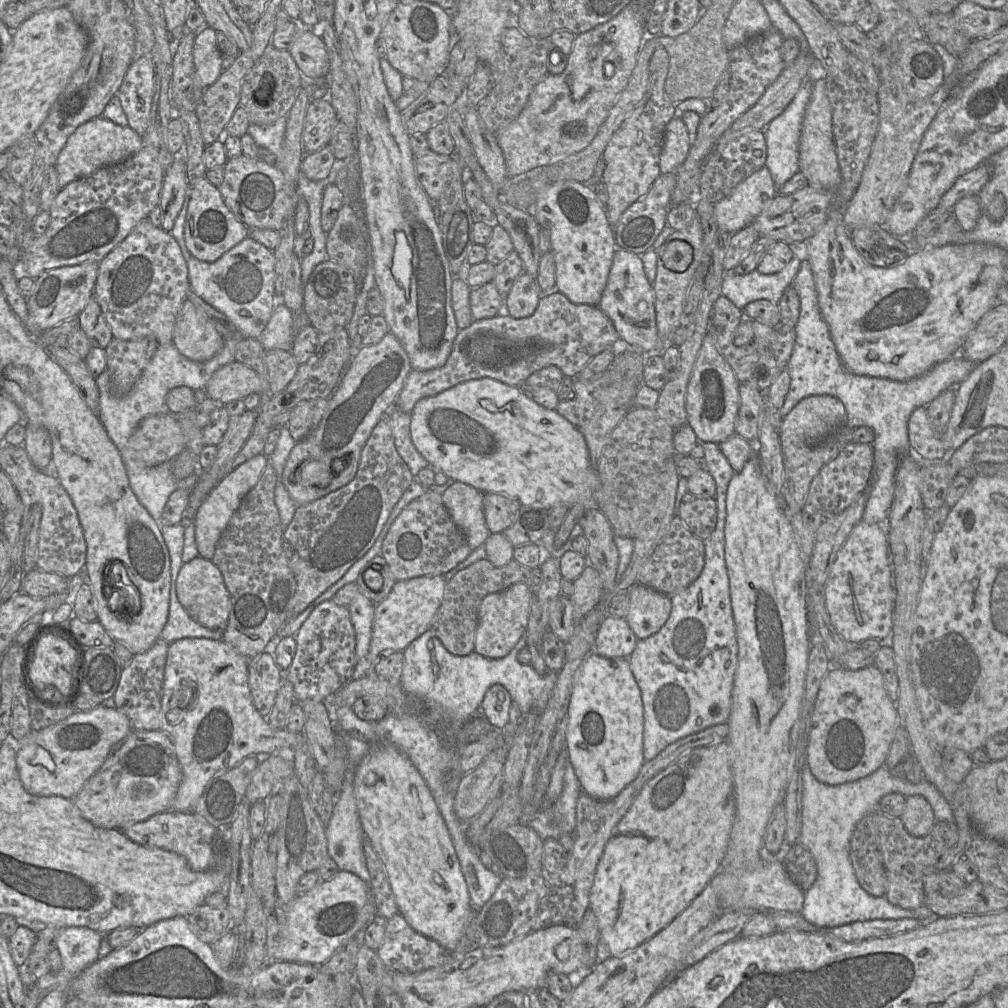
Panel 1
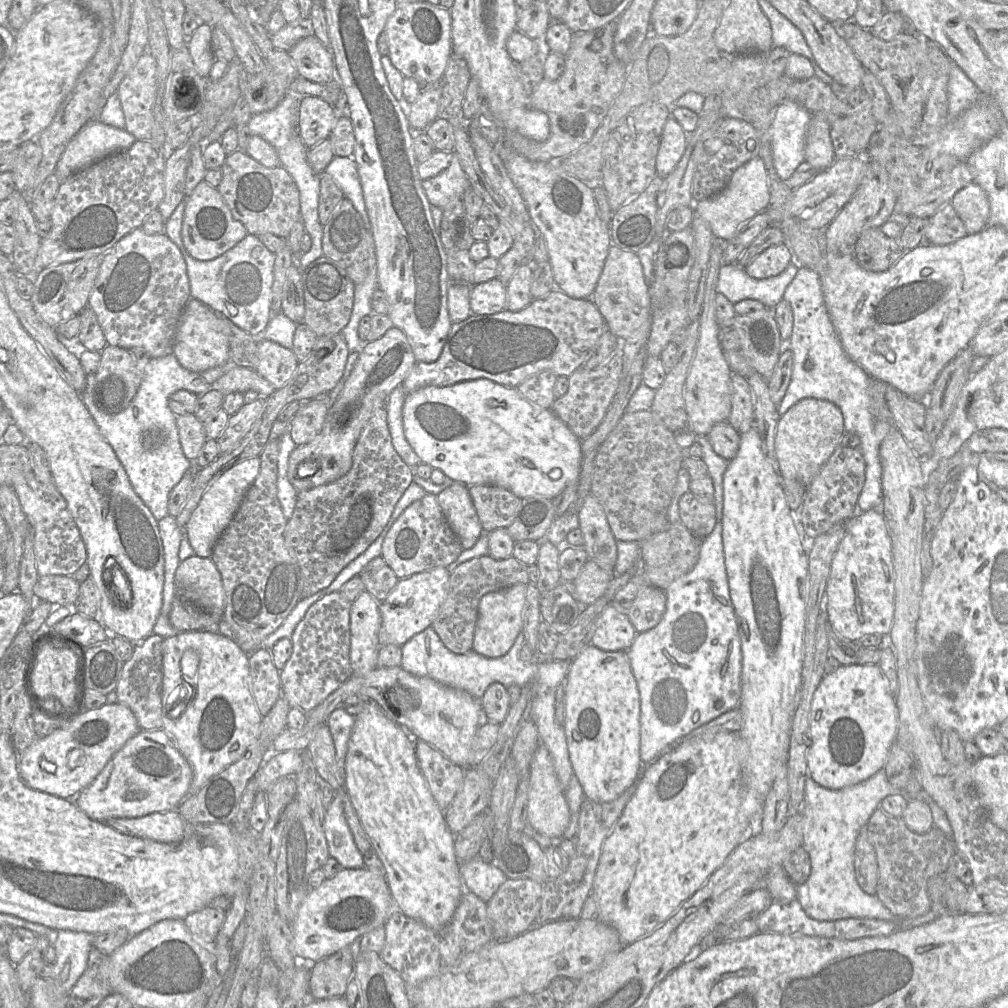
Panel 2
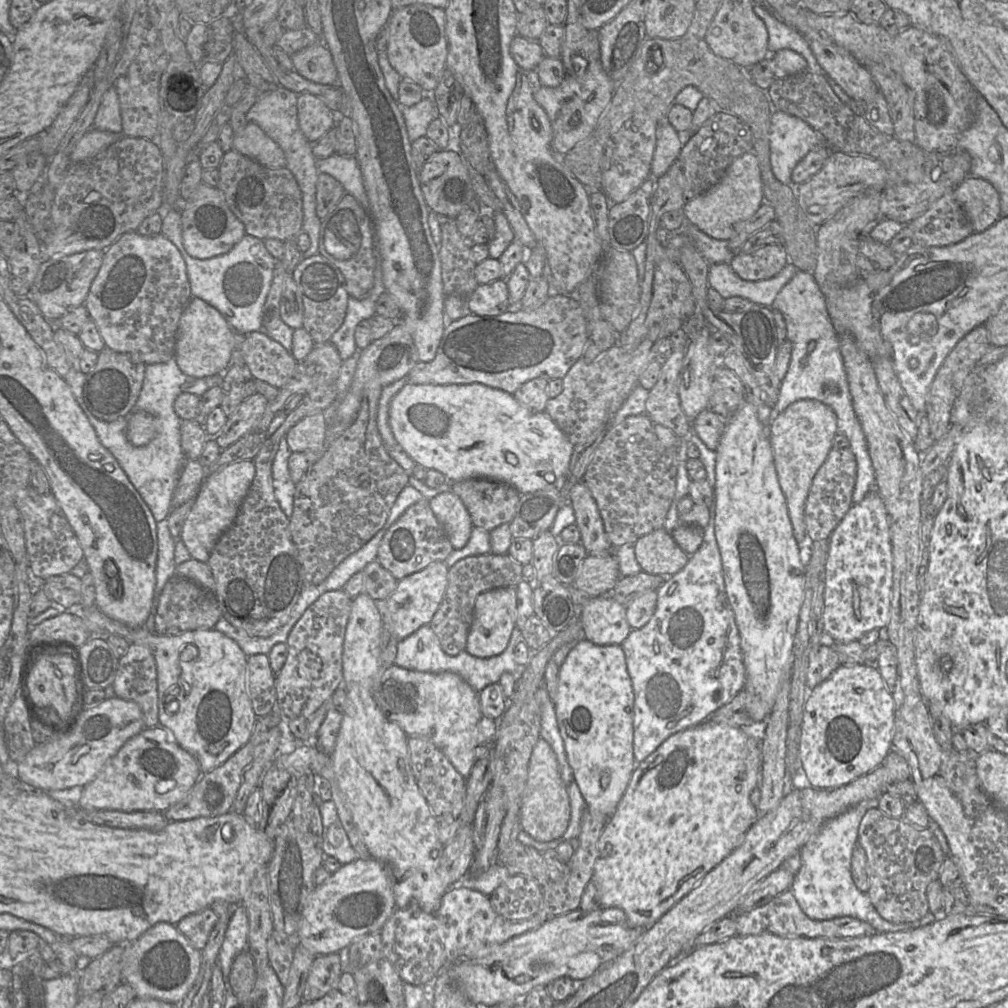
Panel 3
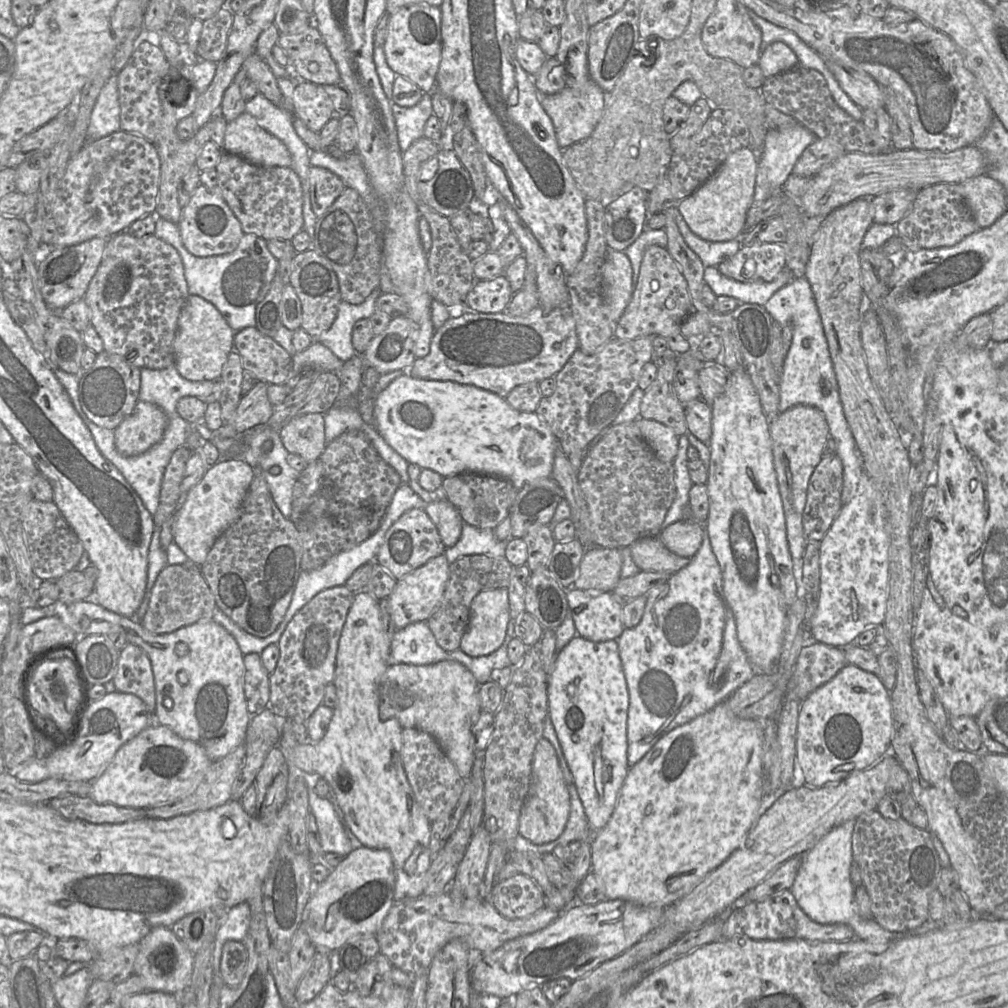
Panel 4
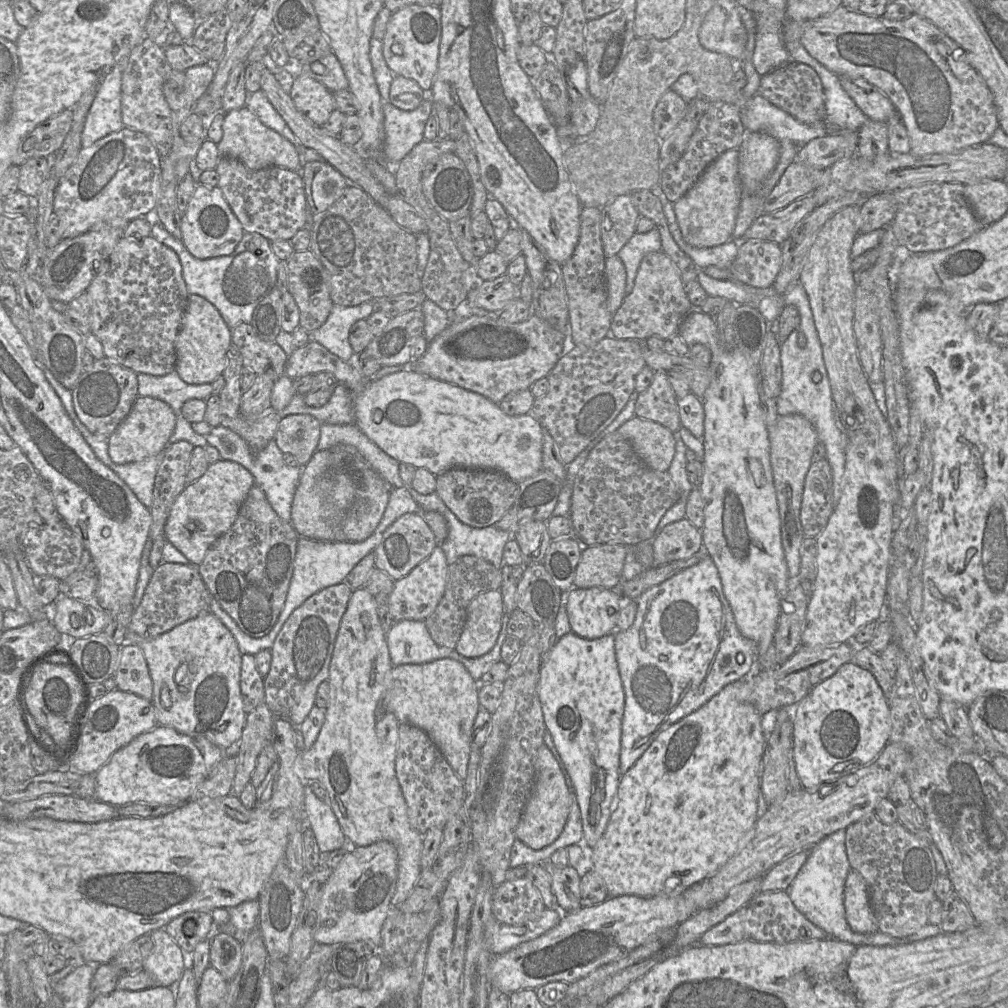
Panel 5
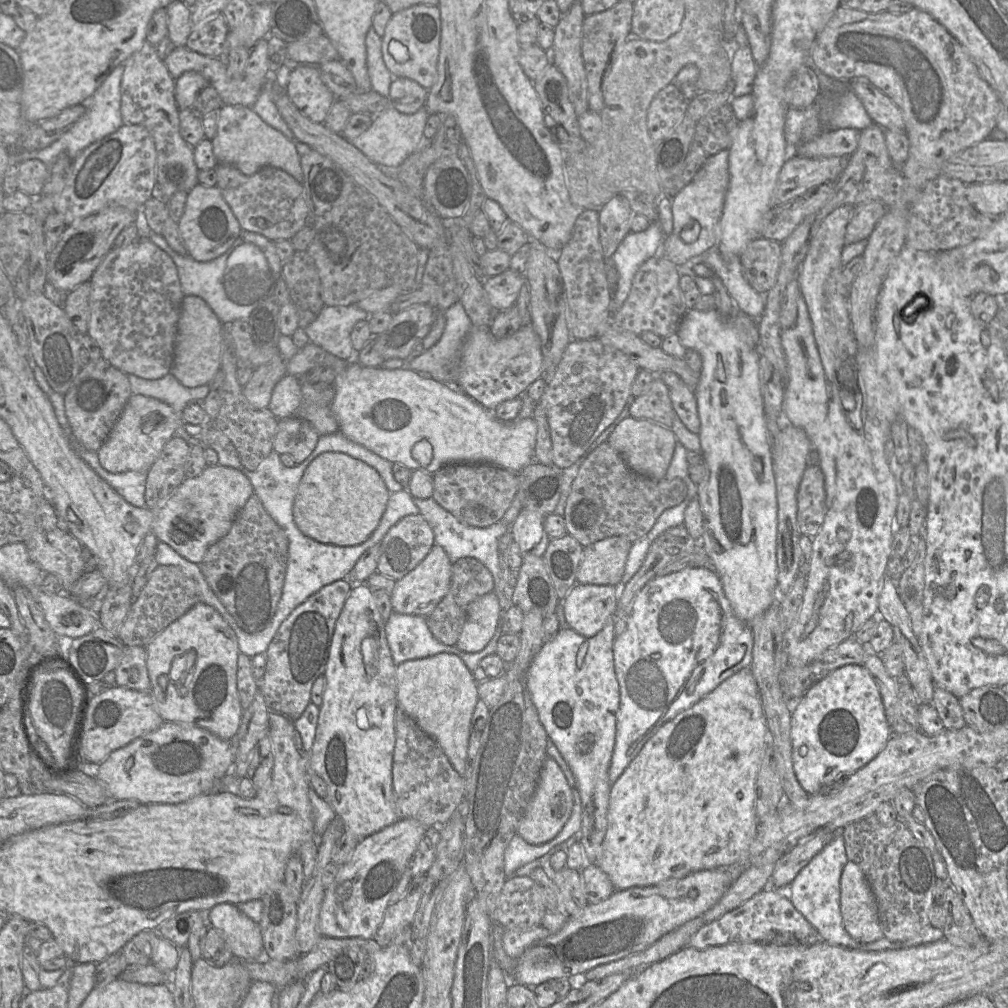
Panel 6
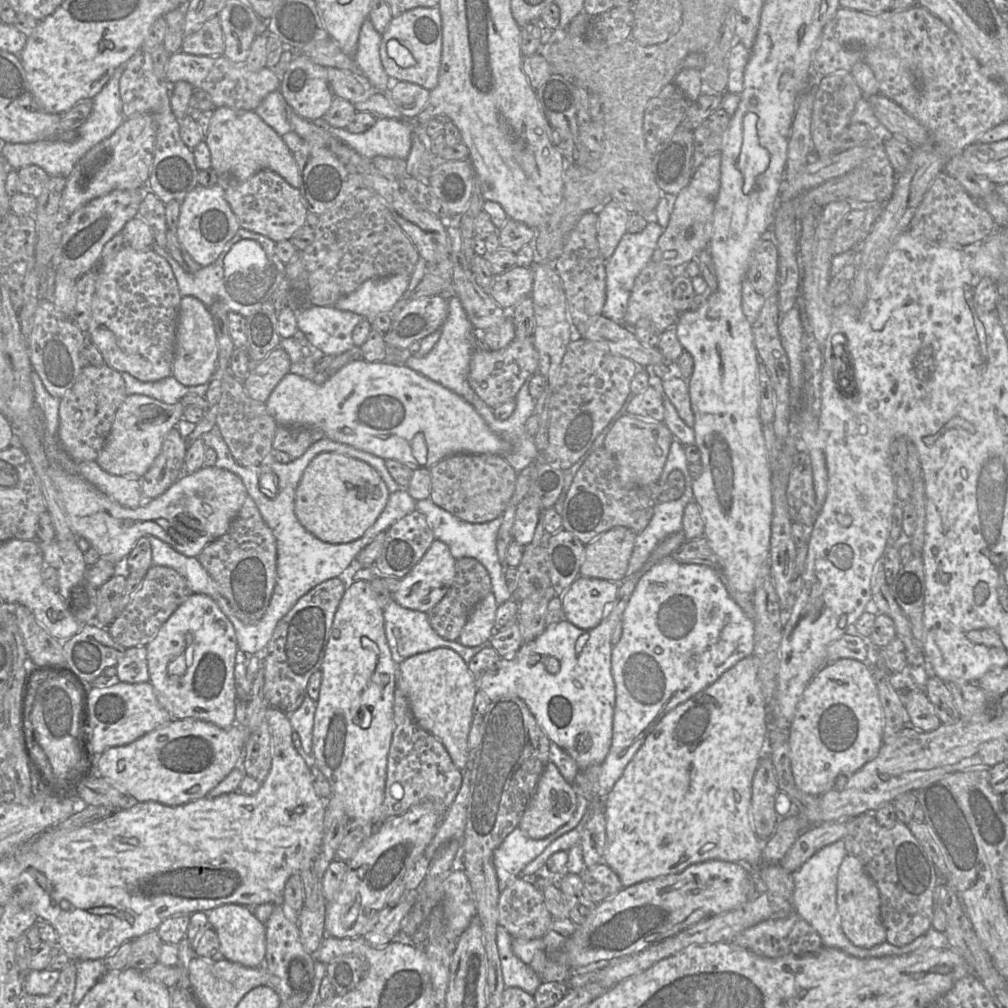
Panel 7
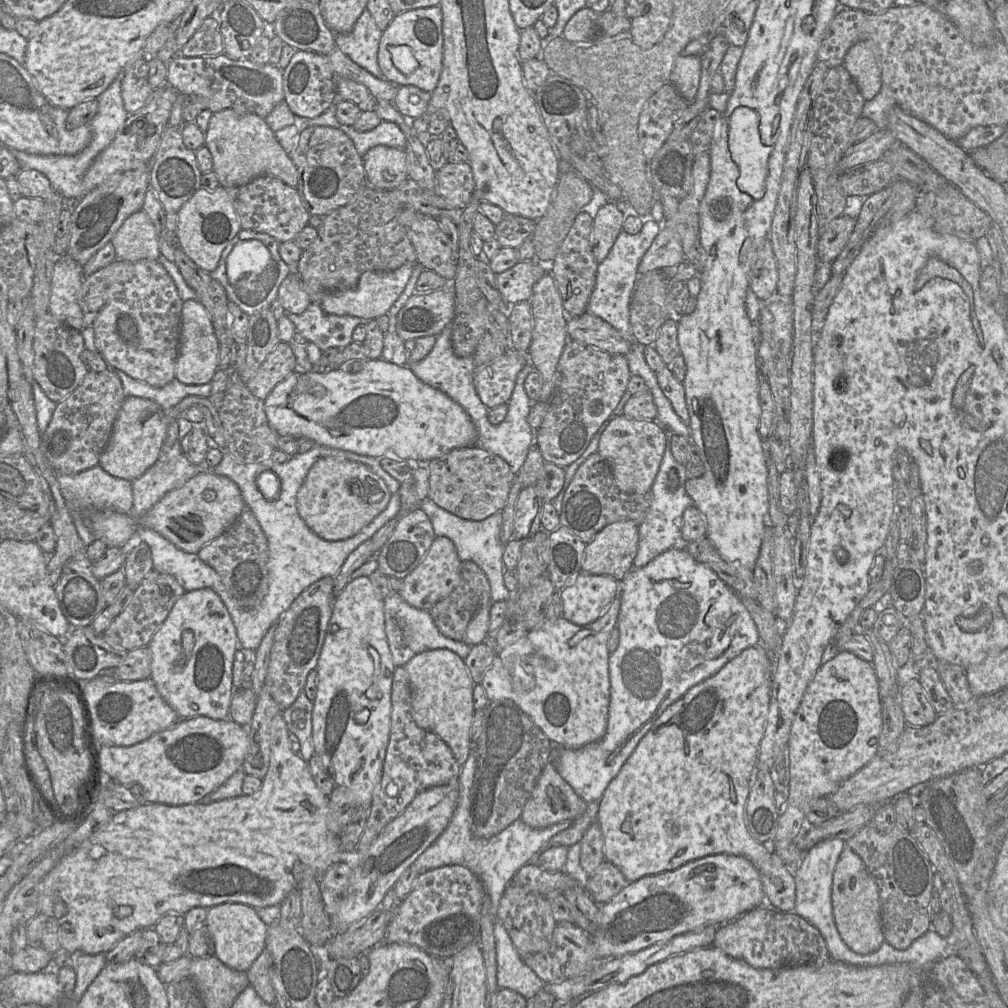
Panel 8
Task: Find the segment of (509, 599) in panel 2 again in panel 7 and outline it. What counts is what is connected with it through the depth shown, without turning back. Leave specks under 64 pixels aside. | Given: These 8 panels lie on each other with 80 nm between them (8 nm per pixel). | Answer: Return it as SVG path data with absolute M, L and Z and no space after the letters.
M491 592L473 609L458 641L467 647L488 642L495 632L496 611L495 595Z

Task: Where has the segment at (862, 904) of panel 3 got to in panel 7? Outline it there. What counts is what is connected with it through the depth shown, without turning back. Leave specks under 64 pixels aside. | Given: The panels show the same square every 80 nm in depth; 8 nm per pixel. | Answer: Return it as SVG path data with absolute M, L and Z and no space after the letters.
M838 840L817 851L795 873L793 873L794 892L792 896L792 904L794 907L794 913L797 913L817 931L824 947L834 948L860 959L907 955L918 949L950 948L944 932L939 932L932 926L923 935L901 947L894 946L887 941L871 948L862 948L852 944L841 928L836 902L838 870L846 855L847 851L844 840Z

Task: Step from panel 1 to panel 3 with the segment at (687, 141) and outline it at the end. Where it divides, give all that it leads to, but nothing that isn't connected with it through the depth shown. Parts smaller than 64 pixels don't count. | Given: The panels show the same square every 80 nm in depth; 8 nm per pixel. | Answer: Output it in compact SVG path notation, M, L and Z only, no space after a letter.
M667 118L657 123L656 146L651 164L654 180L663 176L676 161L685 138L669 123Z

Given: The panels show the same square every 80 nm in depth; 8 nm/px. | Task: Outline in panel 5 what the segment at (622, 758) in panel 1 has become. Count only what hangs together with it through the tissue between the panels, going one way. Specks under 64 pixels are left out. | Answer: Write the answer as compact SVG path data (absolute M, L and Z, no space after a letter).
M573 632L565 634L543 655L538 682L546 730L552 735L575 788L583 826L582 842L584 851L588 851L588 857L589 850L595 847L606 830L621 778L619 758L625 693L616 660L614 639L613 633L597 639L585 639Z

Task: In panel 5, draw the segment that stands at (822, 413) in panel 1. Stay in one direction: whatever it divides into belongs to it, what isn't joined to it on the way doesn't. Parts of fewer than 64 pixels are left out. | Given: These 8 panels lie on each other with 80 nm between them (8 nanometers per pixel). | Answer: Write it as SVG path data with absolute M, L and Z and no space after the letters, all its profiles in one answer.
M789 414L778 416L775 424L769 428L770 461L773 472L774 486L776 490L778 511L780 517L781 543L784 559L787 564L789 577L794 577L800 571L800 547L804 534L800 520L800 508L806 474L812 464L813 450L818 443L817 432L811 422L801 414Z

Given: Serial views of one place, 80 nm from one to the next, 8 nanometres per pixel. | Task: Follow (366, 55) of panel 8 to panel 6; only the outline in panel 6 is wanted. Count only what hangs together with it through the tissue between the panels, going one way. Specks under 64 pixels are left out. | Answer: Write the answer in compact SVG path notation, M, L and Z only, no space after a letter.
M373 27L366 34L367 71L371 81L371 90L388 97L393 75L383 60L381 38Z

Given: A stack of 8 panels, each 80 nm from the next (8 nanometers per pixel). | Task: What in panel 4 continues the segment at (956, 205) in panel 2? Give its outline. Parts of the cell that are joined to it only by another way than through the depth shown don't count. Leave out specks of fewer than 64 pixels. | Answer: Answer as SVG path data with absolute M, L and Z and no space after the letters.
M979 175L958 185L980 229L994 224L1007 210L1005 188L997 180Z

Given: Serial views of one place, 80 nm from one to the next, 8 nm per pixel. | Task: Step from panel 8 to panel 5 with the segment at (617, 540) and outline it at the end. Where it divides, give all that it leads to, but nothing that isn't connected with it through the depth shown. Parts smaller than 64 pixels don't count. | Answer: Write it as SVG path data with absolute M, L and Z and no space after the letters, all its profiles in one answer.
M618 543L584 547L576 567L574 587L613 589L620 586L628 546Z

